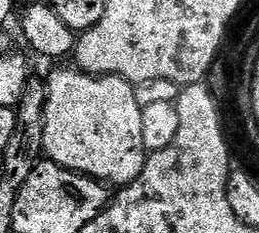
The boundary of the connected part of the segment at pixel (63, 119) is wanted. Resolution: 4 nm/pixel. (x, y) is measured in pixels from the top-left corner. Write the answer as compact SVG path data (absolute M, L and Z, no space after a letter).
M77 68L58 70L50 79L45 79L46 107L42 110L42 152L49 161L85 174L114 188L121 188L136 180L144 168L148 151L140 129L142 107L136 102L135 87L122 78L100 78L84 74Z

